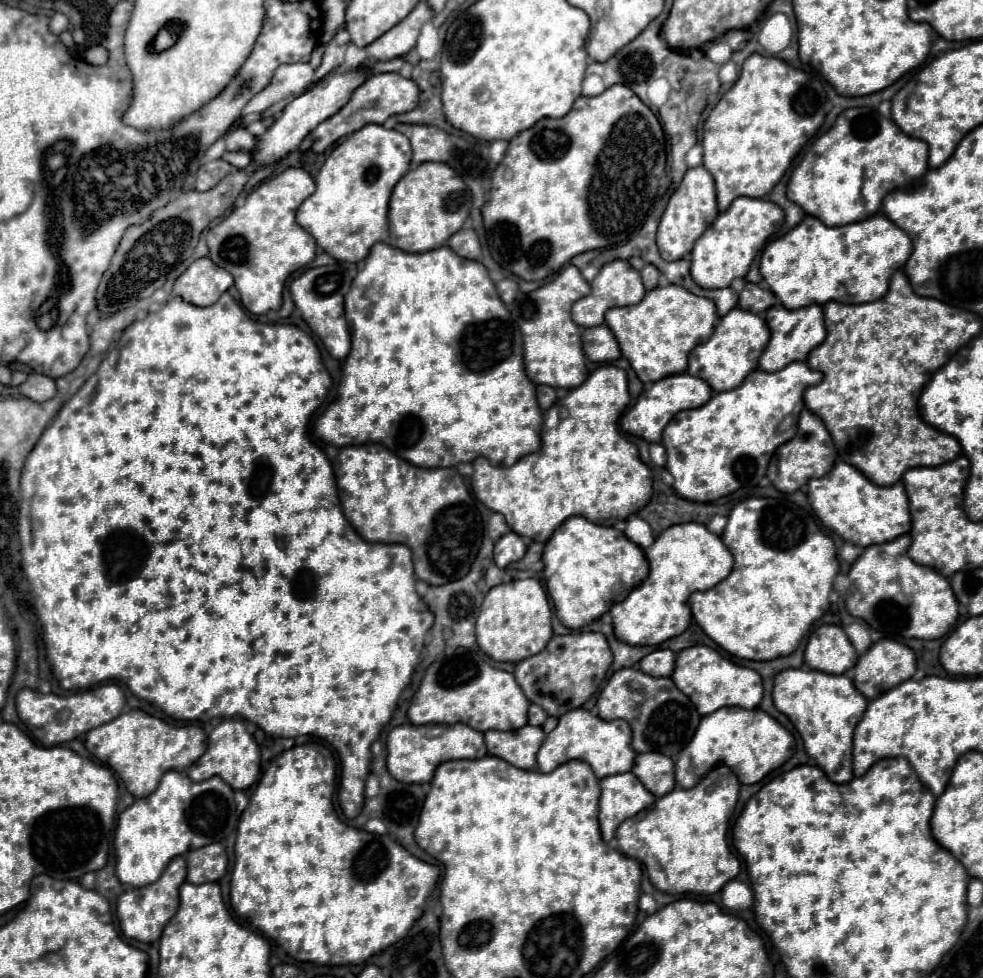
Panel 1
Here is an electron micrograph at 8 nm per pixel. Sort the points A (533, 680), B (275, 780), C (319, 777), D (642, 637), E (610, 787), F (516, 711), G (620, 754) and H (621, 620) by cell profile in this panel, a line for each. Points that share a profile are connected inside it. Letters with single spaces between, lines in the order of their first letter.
A
B C
D H
E
F
G

